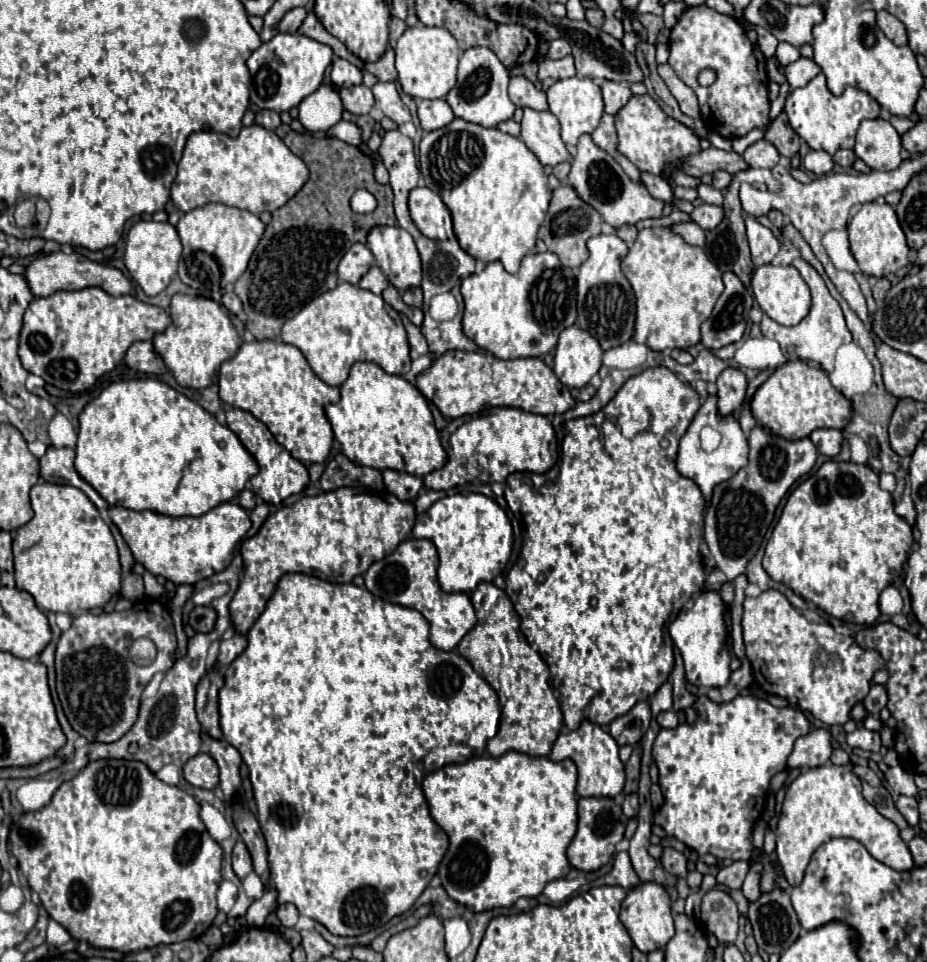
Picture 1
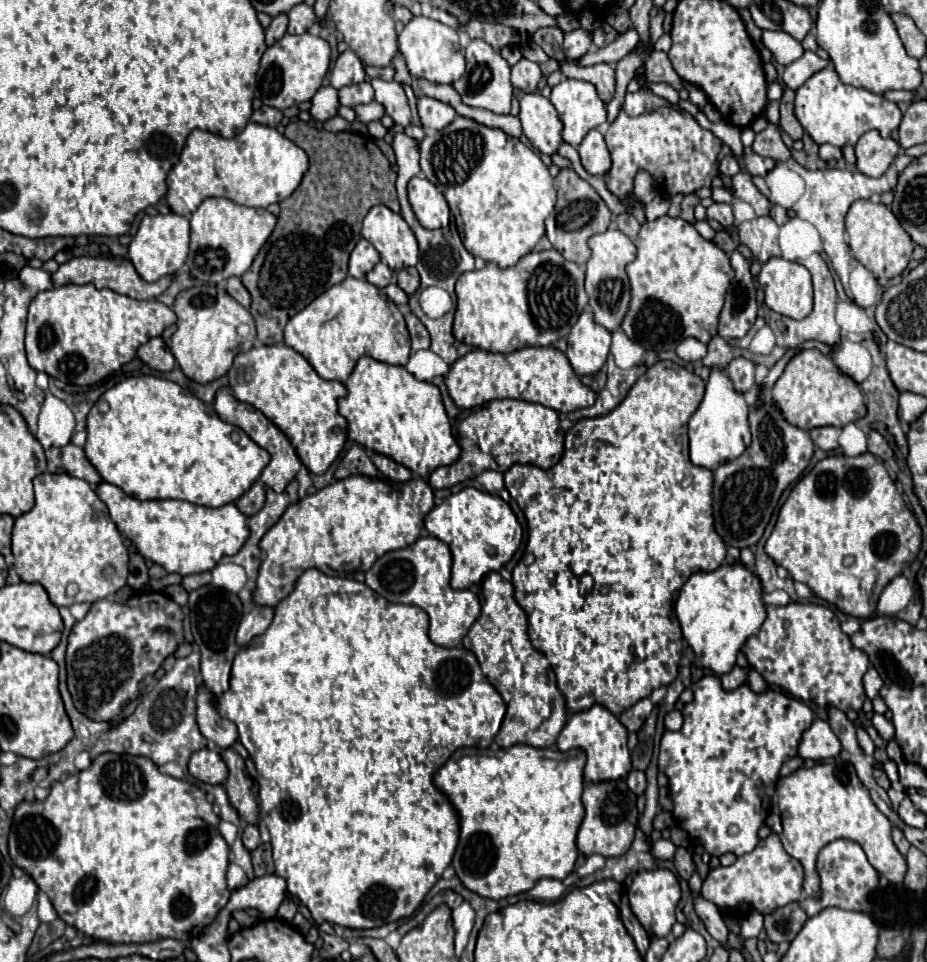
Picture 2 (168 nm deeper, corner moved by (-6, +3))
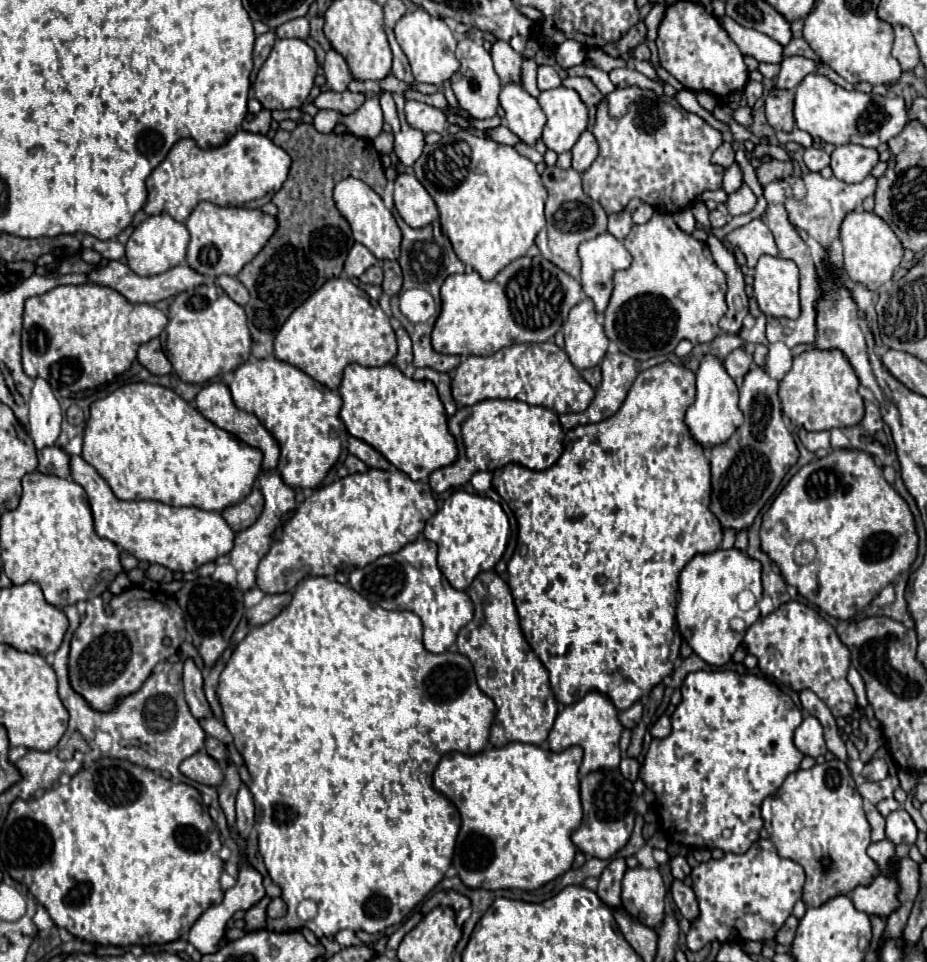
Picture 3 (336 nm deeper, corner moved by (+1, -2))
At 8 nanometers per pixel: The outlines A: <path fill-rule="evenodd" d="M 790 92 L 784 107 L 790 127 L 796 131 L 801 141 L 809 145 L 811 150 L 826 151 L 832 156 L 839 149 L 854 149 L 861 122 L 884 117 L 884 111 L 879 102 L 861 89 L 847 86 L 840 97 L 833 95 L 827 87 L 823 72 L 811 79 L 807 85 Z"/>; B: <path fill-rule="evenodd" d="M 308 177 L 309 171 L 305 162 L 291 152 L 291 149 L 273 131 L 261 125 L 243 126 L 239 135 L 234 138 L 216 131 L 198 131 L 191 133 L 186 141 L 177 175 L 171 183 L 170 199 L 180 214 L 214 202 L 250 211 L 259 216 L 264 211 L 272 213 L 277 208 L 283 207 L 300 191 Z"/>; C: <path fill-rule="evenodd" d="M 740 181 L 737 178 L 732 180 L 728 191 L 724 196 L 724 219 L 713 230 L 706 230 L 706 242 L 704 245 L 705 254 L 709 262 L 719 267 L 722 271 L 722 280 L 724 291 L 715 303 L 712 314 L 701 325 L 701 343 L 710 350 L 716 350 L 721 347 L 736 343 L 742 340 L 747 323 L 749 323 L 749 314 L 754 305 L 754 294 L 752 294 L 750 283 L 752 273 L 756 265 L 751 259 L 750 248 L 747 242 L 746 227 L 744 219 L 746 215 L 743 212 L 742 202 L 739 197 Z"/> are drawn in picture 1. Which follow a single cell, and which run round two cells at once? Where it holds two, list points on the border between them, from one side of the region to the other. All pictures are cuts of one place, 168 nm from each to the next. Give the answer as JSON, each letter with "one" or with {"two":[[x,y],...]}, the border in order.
{"A":"one","B":"one","C":{"two":[[722,272],[730,270],[748,287]]}}

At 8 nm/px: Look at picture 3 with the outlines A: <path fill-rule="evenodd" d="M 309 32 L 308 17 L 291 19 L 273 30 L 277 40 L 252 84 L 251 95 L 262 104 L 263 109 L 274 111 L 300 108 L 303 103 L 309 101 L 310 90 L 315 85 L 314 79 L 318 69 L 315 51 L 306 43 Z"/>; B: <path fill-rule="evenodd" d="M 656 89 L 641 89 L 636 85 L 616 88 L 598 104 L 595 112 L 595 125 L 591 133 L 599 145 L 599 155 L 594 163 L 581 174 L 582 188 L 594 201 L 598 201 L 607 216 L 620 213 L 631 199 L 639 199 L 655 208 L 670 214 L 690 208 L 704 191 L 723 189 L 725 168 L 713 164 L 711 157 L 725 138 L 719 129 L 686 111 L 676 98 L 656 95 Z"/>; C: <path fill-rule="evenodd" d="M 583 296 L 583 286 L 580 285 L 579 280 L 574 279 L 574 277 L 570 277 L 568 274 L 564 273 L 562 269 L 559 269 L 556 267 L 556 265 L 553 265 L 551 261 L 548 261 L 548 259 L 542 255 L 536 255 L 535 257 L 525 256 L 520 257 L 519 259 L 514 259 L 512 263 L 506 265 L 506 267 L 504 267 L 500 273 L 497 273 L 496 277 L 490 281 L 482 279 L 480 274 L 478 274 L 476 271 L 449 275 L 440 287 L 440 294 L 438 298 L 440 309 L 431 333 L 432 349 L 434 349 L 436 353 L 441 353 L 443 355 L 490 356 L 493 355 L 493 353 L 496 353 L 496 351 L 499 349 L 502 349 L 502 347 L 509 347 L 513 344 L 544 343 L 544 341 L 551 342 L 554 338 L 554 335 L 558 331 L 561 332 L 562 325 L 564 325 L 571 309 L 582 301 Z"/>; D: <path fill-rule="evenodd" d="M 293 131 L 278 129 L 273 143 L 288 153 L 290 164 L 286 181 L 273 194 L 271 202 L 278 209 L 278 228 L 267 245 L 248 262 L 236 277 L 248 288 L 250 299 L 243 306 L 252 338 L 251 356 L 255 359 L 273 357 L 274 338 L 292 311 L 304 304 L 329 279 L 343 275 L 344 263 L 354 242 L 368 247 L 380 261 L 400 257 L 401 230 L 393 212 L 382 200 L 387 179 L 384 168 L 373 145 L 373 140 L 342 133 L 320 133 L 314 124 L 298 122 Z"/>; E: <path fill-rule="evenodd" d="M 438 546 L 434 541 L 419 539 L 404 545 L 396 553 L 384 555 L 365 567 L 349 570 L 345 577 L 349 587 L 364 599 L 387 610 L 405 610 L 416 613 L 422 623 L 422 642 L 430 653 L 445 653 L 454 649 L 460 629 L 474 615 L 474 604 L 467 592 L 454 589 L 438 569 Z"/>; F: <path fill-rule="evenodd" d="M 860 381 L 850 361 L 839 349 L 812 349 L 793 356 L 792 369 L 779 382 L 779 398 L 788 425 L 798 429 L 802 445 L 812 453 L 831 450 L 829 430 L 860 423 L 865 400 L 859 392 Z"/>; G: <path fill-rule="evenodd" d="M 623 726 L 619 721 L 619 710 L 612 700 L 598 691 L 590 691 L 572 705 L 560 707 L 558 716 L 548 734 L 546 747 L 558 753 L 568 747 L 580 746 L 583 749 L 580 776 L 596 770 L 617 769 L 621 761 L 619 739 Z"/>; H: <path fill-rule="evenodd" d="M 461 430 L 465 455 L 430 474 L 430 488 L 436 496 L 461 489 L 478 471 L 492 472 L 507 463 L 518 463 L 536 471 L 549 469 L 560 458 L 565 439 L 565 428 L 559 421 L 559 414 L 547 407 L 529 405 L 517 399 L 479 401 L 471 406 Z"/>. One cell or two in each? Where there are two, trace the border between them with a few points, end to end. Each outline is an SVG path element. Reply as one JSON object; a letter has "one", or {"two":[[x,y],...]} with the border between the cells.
{"A":{"two":[[277,38],[297,37],[305,40]]},"B":"one","C":"one","D":{"two":[[381,196],[354,176],[344,177],[334,186],[333,203],[349,224],[355,241]]},"E":"one","F":{"two":[[798,429],[801,427],[807,430],[828,430]]},"G":"one","H":"one"}

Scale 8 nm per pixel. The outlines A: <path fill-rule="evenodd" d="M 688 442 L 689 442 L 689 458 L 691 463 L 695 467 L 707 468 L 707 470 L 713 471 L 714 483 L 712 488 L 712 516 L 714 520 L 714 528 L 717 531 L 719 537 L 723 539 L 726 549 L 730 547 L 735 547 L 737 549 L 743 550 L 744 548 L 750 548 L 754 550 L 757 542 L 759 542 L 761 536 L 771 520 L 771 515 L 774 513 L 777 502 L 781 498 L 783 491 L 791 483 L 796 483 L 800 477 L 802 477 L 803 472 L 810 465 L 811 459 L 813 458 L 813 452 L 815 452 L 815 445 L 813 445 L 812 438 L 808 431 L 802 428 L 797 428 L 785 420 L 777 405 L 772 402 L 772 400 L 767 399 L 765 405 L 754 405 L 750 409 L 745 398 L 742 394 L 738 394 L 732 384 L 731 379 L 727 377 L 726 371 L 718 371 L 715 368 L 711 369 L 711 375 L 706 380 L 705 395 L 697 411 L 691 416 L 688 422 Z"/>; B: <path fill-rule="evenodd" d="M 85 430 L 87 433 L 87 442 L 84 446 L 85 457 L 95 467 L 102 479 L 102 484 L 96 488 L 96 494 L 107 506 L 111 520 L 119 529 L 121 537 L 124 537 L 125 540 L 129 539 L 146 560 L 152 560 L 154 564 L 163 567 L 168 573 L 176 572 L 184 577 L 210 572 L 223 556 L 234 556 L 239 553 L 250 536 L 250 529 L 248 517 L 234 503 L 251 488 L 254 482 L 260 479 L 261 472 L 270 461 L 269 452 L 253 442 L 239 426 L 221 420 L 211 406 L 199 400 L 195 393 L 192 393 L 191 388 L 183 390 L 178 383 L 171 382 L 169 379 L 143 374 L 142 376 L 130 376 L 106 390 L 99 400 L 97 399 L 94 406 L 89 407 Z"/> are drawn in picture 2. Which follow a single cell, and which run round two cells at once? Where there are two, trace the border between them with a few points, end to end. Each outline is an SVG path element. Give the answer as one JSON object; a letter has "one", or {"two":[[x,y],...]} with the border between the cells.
{"A":{"two":[[750,409],[747,415],[750,443],[740,455],[721,463],[713,471]]},"B":{"two":[[102,481],[112,483],[128,495],[142,500],[182,499],[208,507],[233,503]]}}

